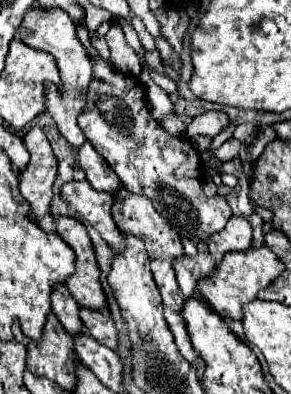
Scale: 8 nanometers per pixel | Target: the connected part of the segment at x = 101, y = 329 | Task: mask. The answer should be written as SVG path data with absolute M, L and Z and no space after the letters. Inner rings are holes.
M81 308L79 318L89 330L89 334L101 342L107 348L117 348L117 330L113 326L109 310L91 310L91 308ZM115 336L115 338L113 338Z

